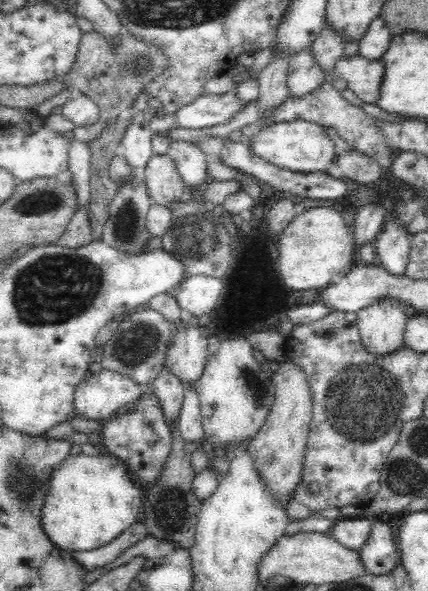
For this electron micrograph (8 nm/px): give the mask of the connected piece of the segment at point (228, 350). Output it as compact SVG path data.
M244 335L220 342L206 360L197 379L205 437L214 448L242 438L252 439L264 423L273 404L274 382L268 379L252 354L254 349Z

